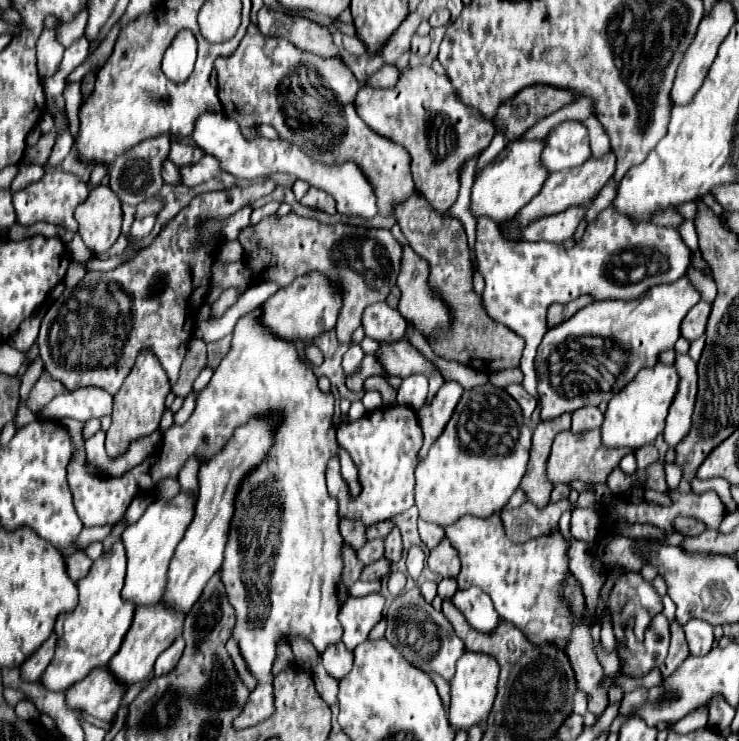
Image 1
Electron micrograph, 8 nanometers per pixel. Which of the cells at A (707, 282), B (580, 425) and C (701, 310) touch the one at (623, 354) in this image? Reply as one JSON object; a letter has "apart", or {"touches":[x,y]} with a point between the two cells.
{"A":{"touches":[695,285]},"B":{"touches":[585,407]},"C":{"touches":[686,315]}}

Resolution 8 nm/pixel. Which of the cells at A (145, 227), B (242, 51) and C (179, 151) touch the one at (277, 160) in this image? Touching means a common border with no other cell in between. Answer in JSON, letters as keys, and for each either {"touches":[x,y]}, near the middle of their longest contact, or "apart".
{"A":"apart","B":{"touches":[336,163]},"C":{"touches":[200,148]}}

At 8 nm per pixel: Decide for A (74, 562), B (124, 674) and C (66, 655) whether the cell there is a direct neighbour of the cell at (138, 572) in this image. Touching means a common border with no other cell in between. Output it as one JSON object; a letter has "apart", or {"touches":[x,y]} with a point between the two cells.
{"A":"apart","B":{"touches":[149,604]},"C":{"touches":[125,575]}}

